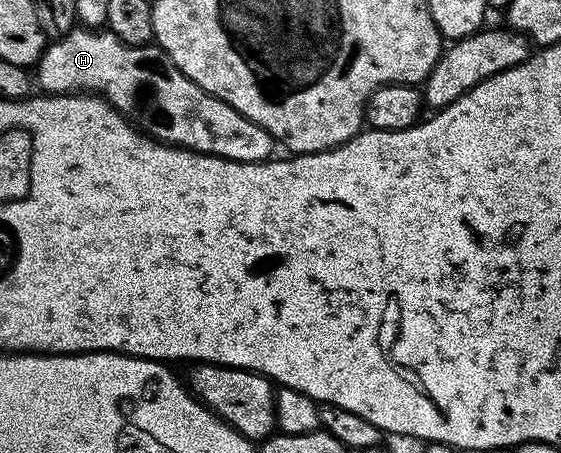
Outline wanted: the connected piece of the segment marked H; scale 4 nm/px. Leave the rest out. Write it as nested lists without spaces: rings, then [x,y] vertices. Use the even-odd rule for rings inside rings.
[[[77,28],[63,34],[61,38],[51,39],[45,45],[44,54],[34,67],[34,78],[39,89],[40,86],[44,89],[41,91],[45,95],[74,94],[83,88],[107,98],[112,107],[137,130],[158,142],[167,142],[169,146],[183,146],[186,150],[213,154],[219,158],[228,158],[232,162],[267,162],[273,157],[274,140],[261,126],[230,108],[230,104],[198,88],[198,84],[178,72],[175,64],[155,44],[128,46],[106,28]]]

